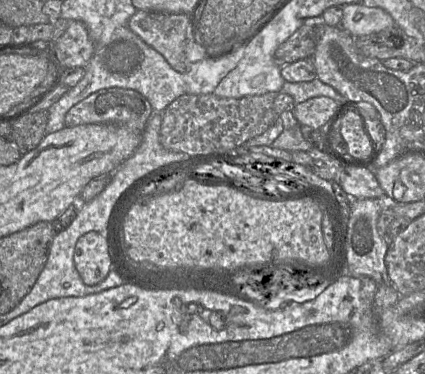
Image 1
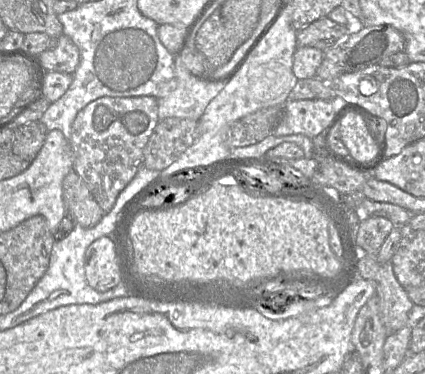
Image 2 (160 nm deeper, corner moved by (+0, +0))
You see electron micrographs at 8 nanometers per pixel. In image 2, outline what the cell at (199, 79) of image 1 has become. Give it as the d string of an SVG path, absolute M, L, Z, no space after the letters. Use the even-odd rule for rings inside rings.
M179 54L175 55L175 73L179 86L158 99L159 120L176 117L198 121L208 104L222 91L227 82L208 82L194 76L186 68Z

